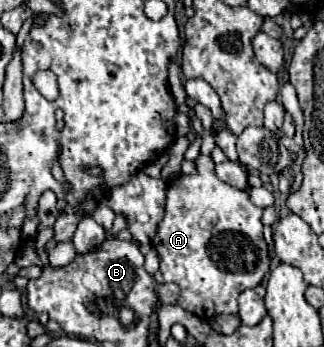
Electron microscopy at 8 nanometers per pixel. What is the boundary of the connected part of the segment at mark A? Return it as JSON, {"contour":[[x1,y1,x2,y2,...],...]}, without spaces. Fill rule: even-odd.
{"contour":[[200,154,196,160,196,174,182,174,168,184,164,220,160,222,156,240,152,242,160,256,158,282,174,282,180,286,178,304,202,320,216,314,238,314,238,296,248,288,256,288,270,270,268,246,262,238,262,208,250,202,250,186,244,190,222,182,214,174,214,160,210,154]]}

